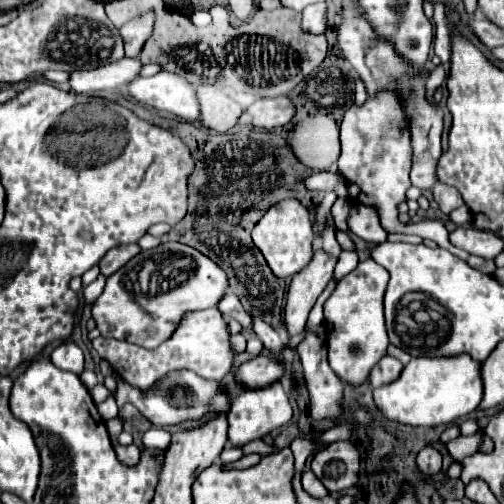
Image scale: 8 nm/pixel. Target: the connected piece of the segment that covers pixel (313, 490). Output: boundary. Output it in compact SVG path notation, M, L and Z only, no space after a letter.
M309 468L303 472L301 484L303 484L305 492L307 492L307 494L311 494L313 498L323 498L323 496L325 496L325 486L319 482L319 478L317 478Z

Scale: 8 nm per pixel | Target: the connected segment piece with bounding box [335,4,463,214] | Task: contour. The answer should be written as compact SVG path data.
M347 4L339 14L335 22L337 32L337 44L343 54L343 58L353 66L353 70L363 80L367 94L373 98L377 92L387 90L387 86L393 90L393 94L401 94L401 108L405 112L407 128L411 132L411 148L413 148L413 168L411 168L411 182L413 186L421 190L429 190L433 194L433 200L439 204L441 212L451 214L457 210L463 200L461 194L443 182L437 180L437 162L441 158L441 132L443 132L443 110L427 100L427 68L413 66L409 60L405 60L389 40L379 40L373 26L361 16L357 4Z

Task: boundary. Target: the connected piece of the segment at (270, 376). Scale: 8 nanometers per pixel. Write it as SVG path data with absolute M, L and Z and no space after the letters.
M257 356L257 358L251 358L245 364L241 364L233 372L233 376L235 376L237 384L245 386L247 390L253 390L257 386L265 386L269 382L281 380L283 366L269 356Z

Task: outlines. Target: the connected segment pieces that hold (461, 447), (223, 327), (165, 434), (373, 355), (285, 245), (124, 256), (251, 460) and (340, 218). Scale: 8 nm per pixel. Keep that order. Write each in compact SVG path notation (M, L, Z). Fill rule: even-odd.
M476 432L468 436L459 436L455 440L445 444L449 454L458 461L478 451L482 441L483 432Z
M219 308L187 314L177 334L173 334L173 338L169 338L169 342L163 342L157 350L145 350L141 346L113 340L113 338L103 338L103 336L93 340L93 348L101 358L109 360L117 376L121 376L123 380L127 380L131 386L139 390L149 390L149 386L153 386L173 370L193 370L201 378L219 382L231 370L235 360L235 352L231 348L231 332Z
M151 428L143 434L143 446L147 448L167 448L171 442L171 432L161 428Z
M363 260L353 272L343 276L333 294L323 304L325 324L327 324L327 350L329 364L335 374L351 384L361 384L367 380L369 370L385 356L389 338L385 334L383 320L383 294L389 282L389 274L373 260Z
M295 198L273 204L253 228L253 242L263 252L267 264L277 278L291 278L295 272L307 266L313 256L313 238L315 234L311 224L311 212Z
M127 244L127 246L115 246L111 248L99 262L99 270L103 276L111 276L115 270L119 270L125 262L129 262L133 256L137 256L141 248L137 244Z
M250 454L242 457L240 460L236 462L224 464L224 466L226 467L226 470L230 470L230 469L242 470L254 466L260 461L260 459L261 456L258 454Z
M338 197L331 208L331 213L334 218L335 226L342 231L348 231L347 218L349 216L349 209L351 208L351 201L349 198Z

